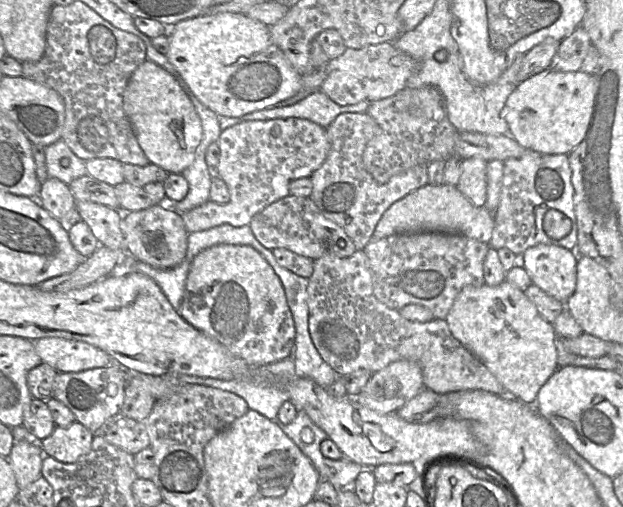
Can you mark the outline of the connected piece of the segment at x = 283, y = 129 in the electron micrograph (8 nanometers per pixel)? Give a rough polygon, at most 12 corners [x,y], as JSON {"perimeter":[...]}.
{"perimeter":[[295,117],[222,131],[230,200],[182,213],[188,233],[249,225],[310,177],[325,128]]}

